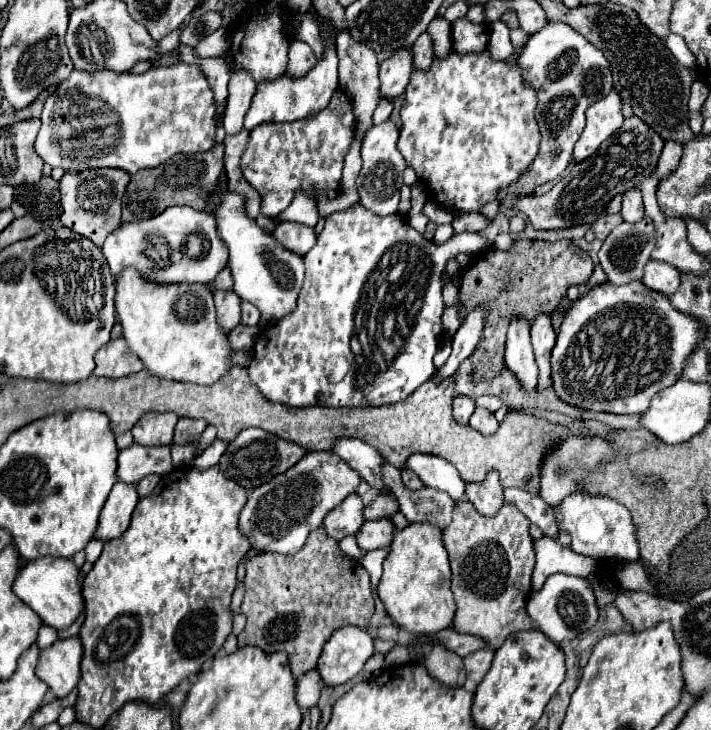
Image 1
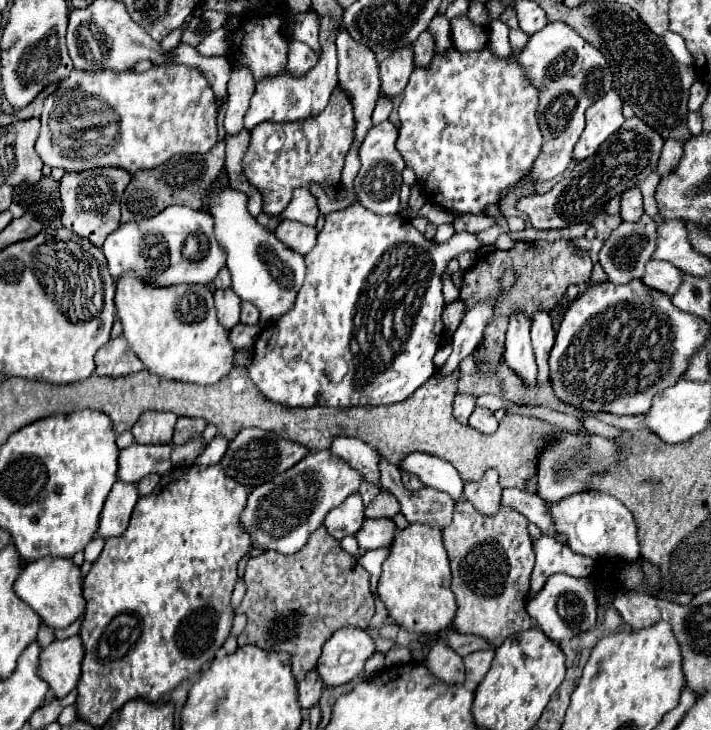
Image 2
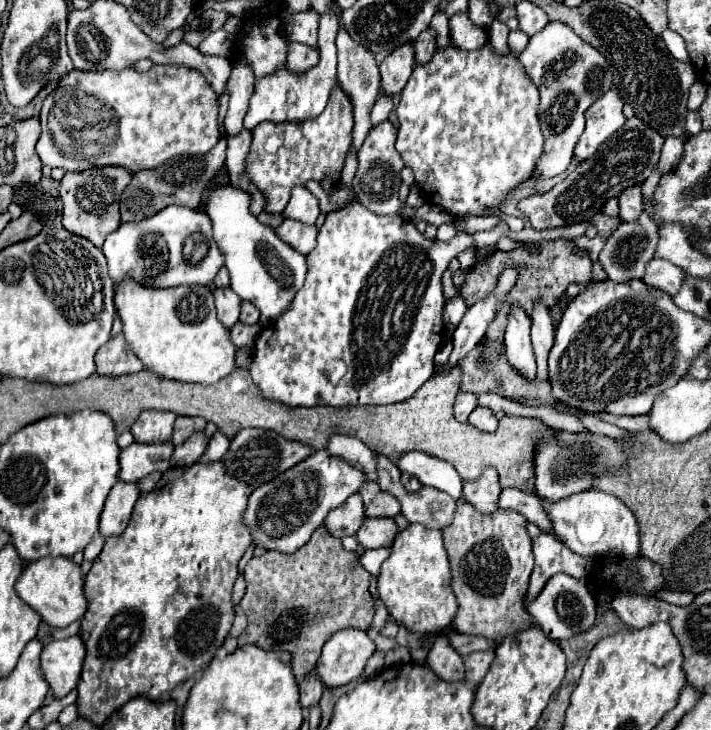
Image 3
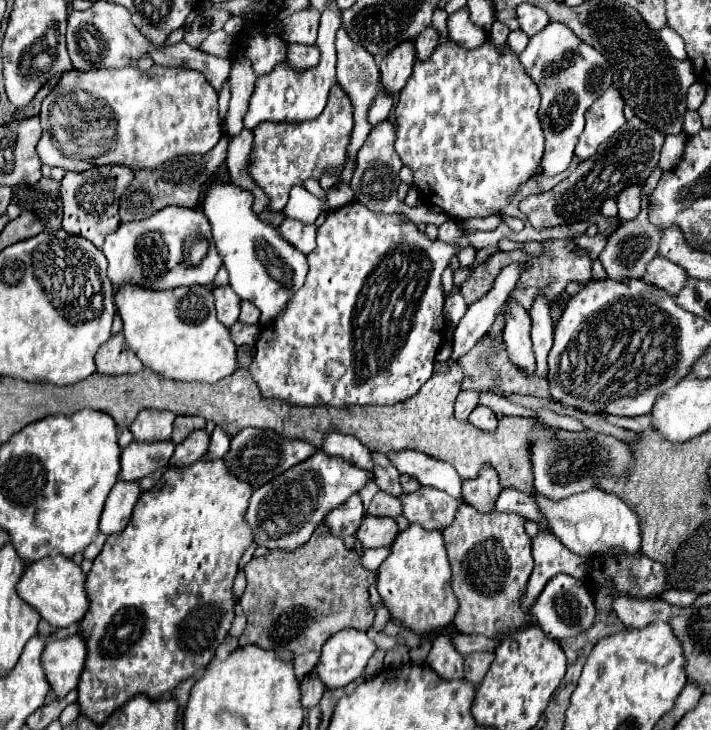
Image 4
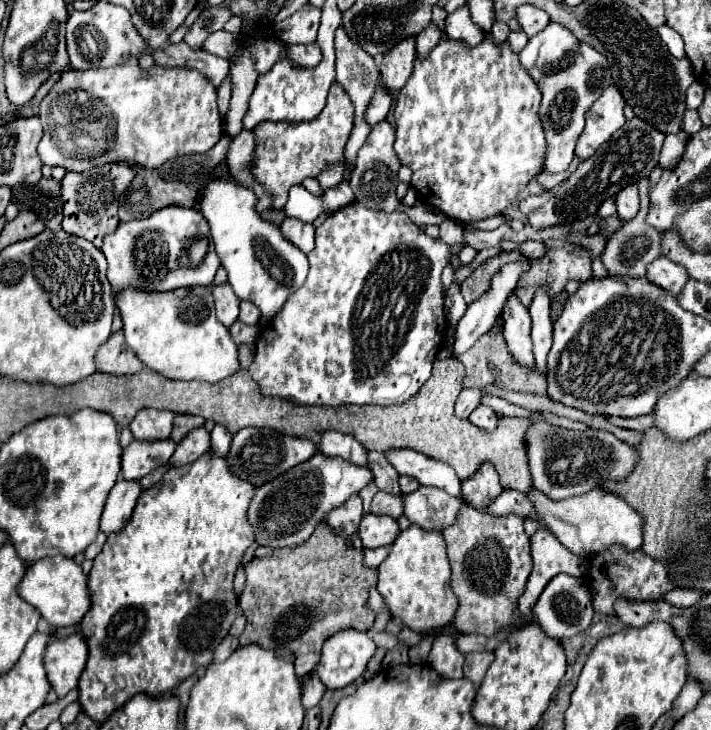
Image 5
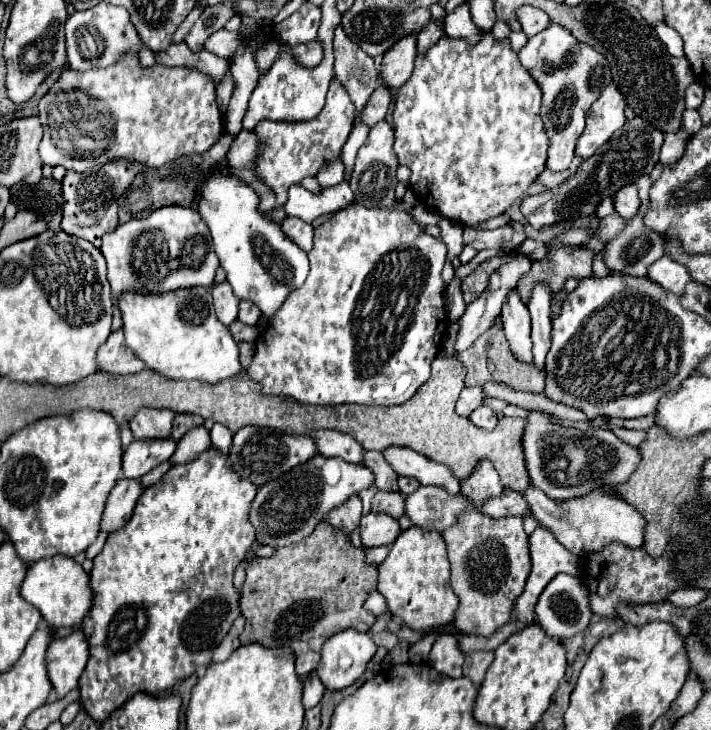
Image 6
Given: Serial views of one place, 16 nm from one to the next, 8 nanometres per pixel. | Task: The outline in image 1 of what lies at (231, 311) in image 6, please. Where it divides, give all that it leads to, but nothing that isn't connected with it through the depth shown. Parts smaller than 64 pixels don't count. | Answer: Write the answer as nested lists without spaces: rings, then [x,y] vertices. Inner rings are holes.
[[[216,290],[214,304],[218,312],[218,324],[224,332],[230,332],[236,324],[240,324],[240,298],[232,290]]]

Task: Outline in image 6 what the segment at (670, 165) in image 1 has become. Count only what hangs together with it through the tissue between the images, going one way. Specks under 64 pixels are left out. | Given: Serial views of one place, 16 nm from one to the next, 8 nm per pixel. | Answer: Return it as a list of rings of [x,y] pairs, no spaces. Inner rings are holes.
[[[680,128],[678,132],[672,132],[672,134],[670,132],[664,134],[664,144],[660,150],[660,160],[664,166],[676,164],[682,158],[688,138],[690,138],[690,134],[686,132],[686,128]]]

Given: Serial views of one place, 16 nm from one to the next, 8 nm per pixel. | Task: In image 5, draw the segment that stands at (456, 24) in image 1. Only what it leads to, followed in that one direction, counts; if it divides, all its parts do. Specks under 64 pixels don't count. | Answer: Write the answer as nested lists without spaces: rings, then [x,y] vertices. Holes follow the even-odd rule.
[[[464,4],[456,12],[448,14],[448,18],[446,18],[446,34],[448,34],[448,38],[464,40],[470,46],[478,44],[480,36],[484,36],[484,32],[470,20],[468,4]]]

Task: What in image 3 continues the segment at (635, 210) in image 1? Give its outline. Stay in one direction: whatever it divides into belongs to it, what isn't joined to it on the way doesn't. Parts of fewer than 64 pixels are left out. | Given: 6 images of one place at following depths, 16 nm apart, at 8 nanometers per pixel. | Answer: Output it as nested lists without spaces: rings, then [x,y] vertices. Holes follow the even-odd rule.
[[[630,186],[626,188],[620,196],[618,196],[618,204],[620,204],[620,218],[624,222],[636,220],[638,214],[642,212],[642,196],[640,196],[640,188],[638,186]]]

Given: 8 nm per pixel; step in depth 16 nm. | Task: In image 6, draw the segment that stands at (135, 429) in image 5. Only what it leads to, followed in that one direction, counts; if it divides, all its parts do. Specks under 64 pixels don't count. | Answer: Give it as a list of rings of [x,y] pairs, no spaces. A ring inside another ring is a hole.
[[[140,408],[140,412],[130,420],[130,428],[136,440],[168,438],[172,428],[174,412],[166,408]]]

